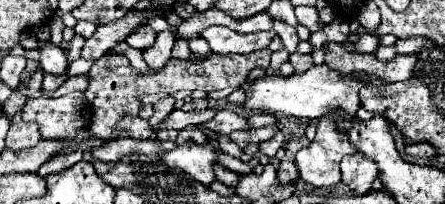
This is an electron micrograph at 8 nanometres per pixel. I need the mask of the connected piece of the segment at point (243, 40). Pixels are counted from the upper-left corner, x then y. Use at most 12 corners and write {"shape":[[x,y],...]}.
{"shape":[[209,26],[199,38],[215,54],[249,54],[267,48],[273,30],[237,34]]}

